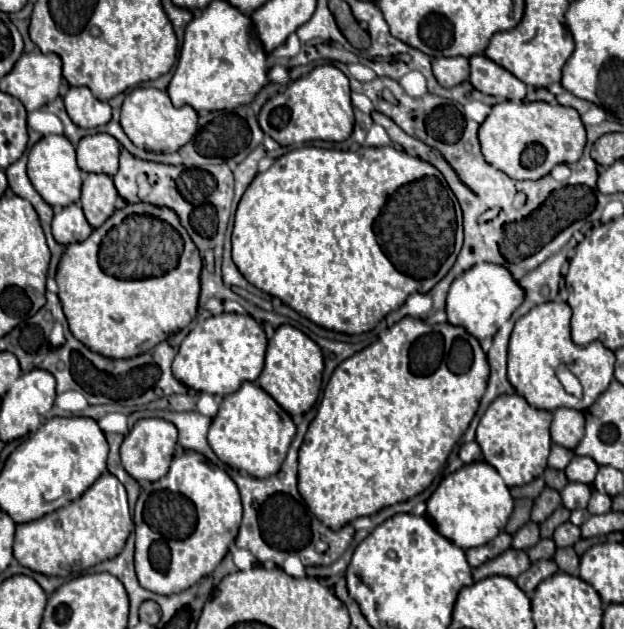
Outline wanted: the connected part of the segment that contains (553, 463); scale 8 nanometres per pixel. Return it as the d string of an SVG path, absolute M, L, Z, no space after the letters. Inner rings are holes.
M553 444L551 446L551 454L549 454L549 468L555 468L555 470L565 470L567 462L571 462L575 454L563 446L557 446Z

